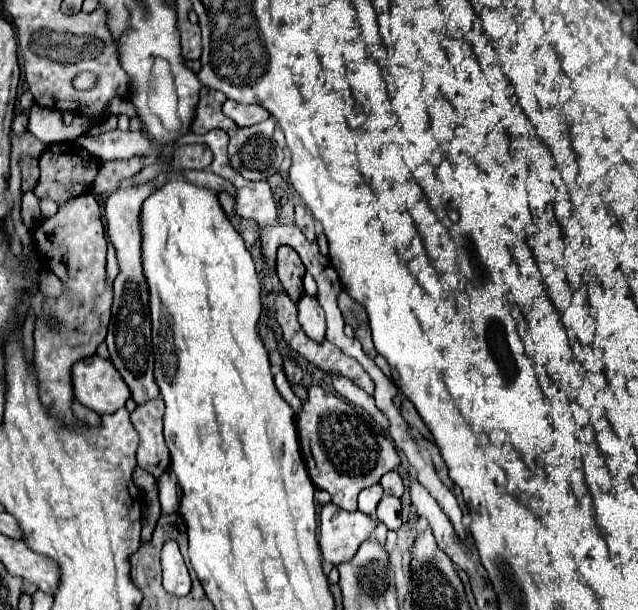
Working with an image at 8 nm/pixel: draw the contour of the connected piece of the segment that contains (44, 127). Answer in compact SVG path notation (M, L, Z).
M32 104L30 116L28 116L28 132L32 132L40 142L52 144L52 142L72 142L80 134L88 132L92 126L90 116L74 116L74 122L66 124L62 120L62 112L52 108L42 108L38 104Z

